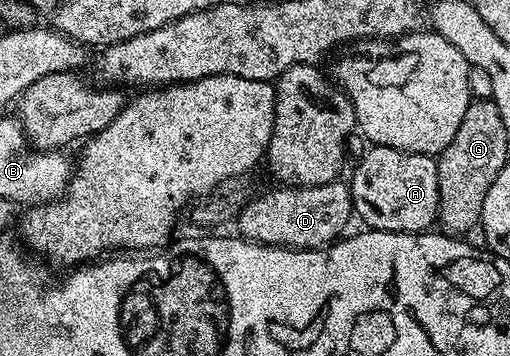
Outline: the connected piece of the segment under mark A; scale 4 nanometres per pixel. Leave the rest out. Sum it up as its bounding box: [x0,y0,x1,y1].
[352,147,440,232]

